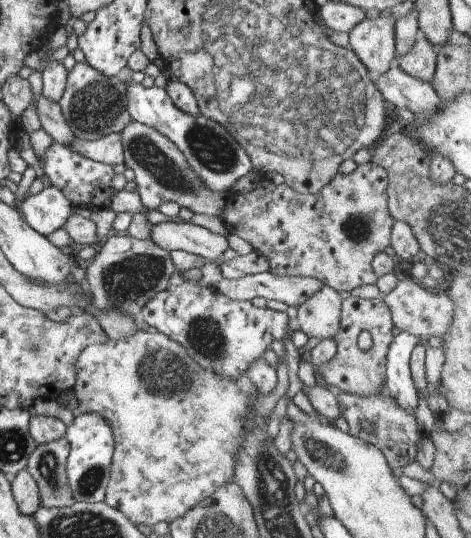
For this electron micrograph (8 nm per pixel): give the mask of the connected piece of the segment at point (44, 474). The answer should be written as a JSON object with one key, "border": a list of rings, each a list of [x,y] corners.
{"border":[[[64,435],[47,444],[37,444],[28,458],[25,470],[35,481],[44,507],[64,508],[74,502],[64,475],[68,452],[68,439]]]}

